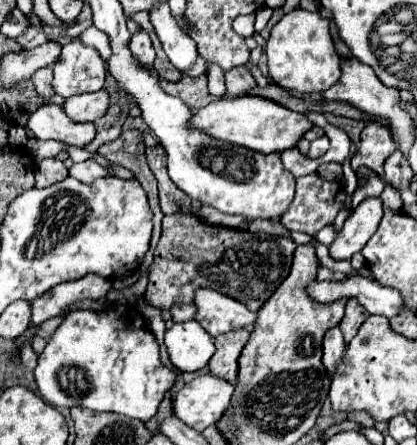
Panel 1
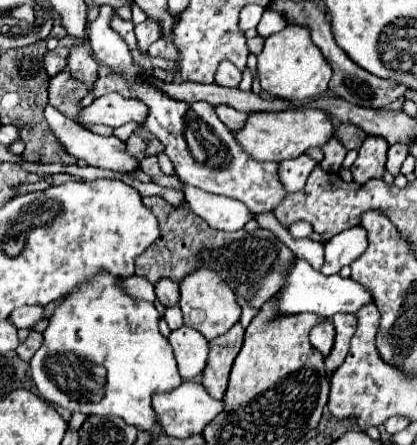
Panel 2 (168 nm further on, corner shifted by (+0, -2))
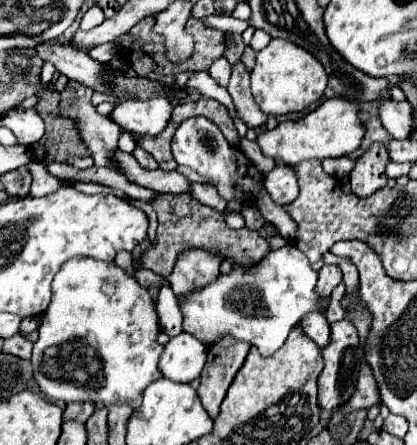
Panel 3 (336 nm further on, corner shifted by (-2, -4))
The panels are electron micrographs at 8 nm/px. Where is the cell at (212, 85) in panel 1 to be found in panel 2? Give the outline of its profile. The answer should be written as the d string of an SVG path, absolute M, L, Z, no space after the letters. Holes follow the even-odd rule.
M218 105L218 107L216 107L216 113L218 113L218 117L224 121L224 125L226 125L230 131L242 129L244 123L246 123L246 119L248 119L246 113L240 113L240 111L236 111L236 109L232 109L232 107L226 107L226 105Z

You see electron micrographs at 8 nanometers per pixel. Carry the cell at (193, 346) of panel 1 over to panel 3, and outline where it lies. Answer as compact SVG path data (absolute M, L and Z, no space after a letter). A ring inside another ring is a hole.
M180 333L172 337L164 347L160 357L160 371L164 377L176 383L190 383L192 379L200 377L202 367L206 363L206 345L194 339L194 335Z

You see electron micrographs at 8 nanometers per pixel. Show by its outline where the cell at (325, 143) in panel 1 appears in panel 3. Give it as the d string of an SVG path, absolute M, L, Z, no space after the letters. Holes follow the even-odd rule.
M276 165L264 181L270 197L278 203L278 205L286 205L290 201L294 201L298 197L298 173L294 171L294 167L288 165Z

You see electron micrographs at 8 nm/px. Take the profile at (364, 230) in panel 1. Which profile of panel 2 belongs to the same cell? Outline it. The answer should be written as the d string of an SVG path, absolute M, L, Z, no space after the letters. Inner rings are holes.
M364 227L338 233L324 245L326 247L326 261L320 271L324 275L338 273L344 265L350 265L356 257L360 257L364 253L366 245L368 245L368 237L364 233Z

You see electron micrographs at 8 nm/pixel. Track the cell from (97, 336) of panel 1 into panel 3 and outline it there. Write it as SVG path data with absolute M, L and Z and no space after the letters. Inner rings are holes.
M74 257L62 265L52 283L52 303L40 325L40 337L34 343L32 367L34 379L40 391L52 401L92 401L110 407L114 403L130 403L134 411L142 405L144 389L164 377L158 369L158 359L164 347L158 343L158 313L148 289L126 275L114 263L102 263L98 259Z

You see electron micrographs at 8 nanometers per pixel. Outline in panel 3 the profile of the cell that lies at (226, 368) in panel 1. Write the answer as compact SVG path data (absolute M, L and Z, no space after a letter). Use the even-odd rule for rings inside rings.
M224 335L218 343L208 347L208 361L200 377L198 395L212 419L218 417L220 403L224 401L234 375L242 367L248 349L248 343L230 339L230 335Z

